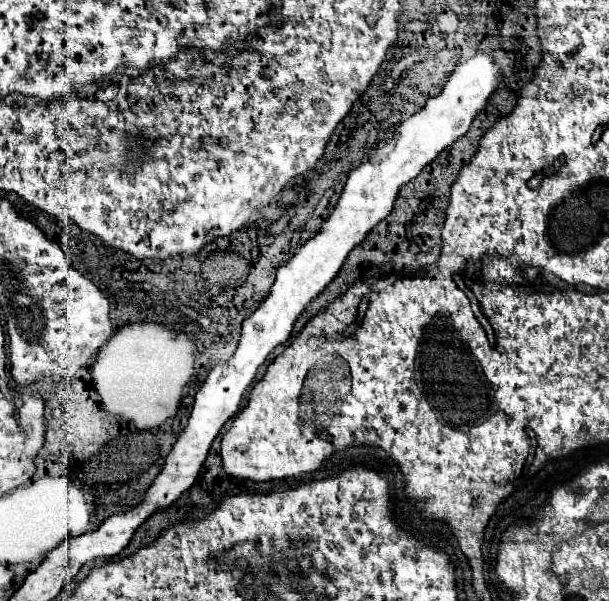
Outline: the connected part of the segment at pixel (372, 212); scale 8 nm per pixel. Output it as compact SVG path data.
M477 53L475 57L461 63L453 71L453 75L449 77L439 95L429 97L419 113L397 125L397 129L385 141L379 143L369 161L361 163L355 171L351 171L339 197L339 203L335 205L329 219L319 227L319 231L311 239L307 239L295 251L295 255L285 265L277 269L277 279L271 287L269 297L259 305L259 309L251 317L243 321L241 339L235 355L227 363L213 367L207 381L197 391L189 423L177 439L171 453L167 455L165 467L149 487L143 503L127 515L113 515L107 521L103 521L103 525L107 525L107 533L91 531L93 559L99 557L97 553L107 553L107 557L119 555L129 545L135 529L151 513L169 507L181 493L185 493L195 483L213 439L219 435L221 427L239 411L243 393L253 383L259 365L277 345L289 339L295 319L301 315L307 303L333 281L349 251L357 247L367 237L367 233L391 213L399 189L405 183L413 181L421 173L421 169L429 165L443 149L447 149L461 135L467 133L475 115L485 109L491 93L501 83L499 71L501 67L493 61L493 55L489 53Z

